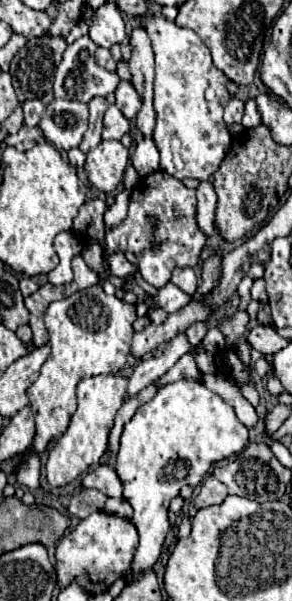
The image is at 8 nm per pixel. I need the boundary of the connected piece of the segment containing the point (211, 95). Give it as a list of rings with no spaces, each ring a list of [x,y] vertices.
[[[145,17],[143,27],[147,29],[151,43],[153,43],[153,53],[155,53],[155,133],[153,141],[161,153],[161,171],[173,175],[175,179],[185,179],[193,177],[199,179],[201,185],[197,187],[197,227],[211,237],[215,233],[215,207],[217,207],[217,197],[213,191],[213,185],[209,183],[209,177],[217,167],[221,165],[229,145],[231,145],[231,133],[223,123],[223,109],[229,103],[231,95],[227,91],[227,77],[213,65],[211,53],[205,47],[205,43],[191,31],[191,29],[181,29],[173,21],[165,17]]]

